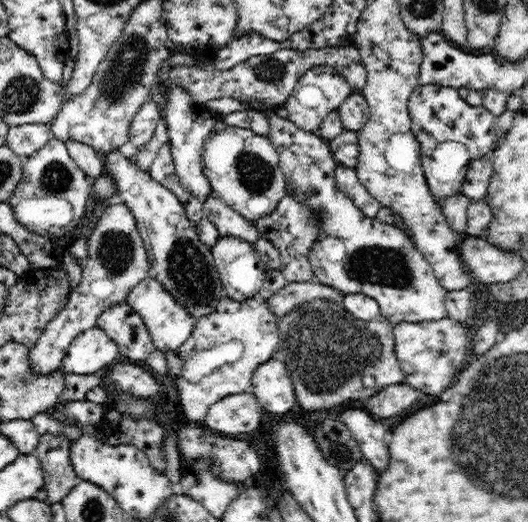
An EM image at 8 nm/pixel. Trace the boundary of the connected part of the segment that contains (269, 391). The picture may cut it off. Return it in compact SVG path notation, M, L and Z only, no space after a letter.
M268 359L257 367L252 377L251 393L262 405L264 412L283 415L296 402L289 371L283 361Z

